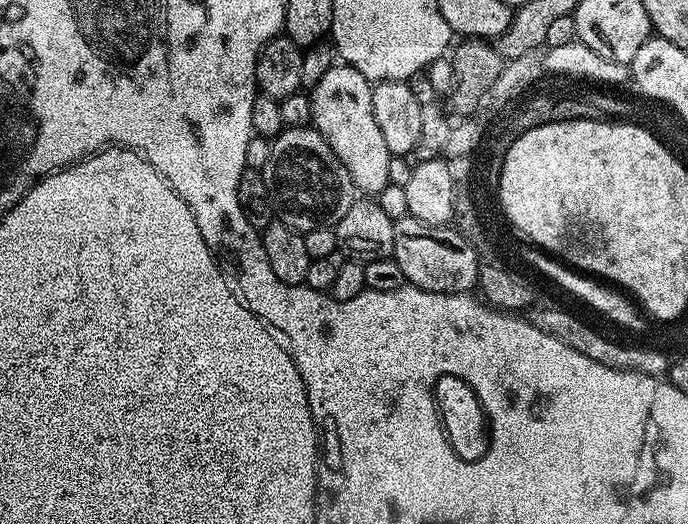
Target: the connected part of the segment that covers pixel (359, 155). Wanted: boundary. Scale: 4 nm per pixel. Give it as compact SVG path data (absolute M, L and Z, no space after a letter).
M336 62L310 90L311 127L320 132L322 138L326 138L330 150L334 150L334 154L338 154L338 162L342 162L342 166L346 166L357 189L364 194L379 194L386 187L389 183L390 162L393 158L392 152L386 150L386 141L382 138L382 130L378 130L378 122L374 119L372 89L373 85L362 74L358 74L358 70L354 70L346 63Z

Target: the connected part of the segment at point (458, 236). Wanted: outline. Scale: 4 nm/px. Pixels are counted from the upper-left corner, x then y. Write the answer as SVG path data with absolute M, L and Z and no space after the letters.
M410 215L398 218L395 222L391 257L398 262L405 281L411 287L427 292L457 294L471 293L477 287L482 261L463 233L448 224L431 225Z

